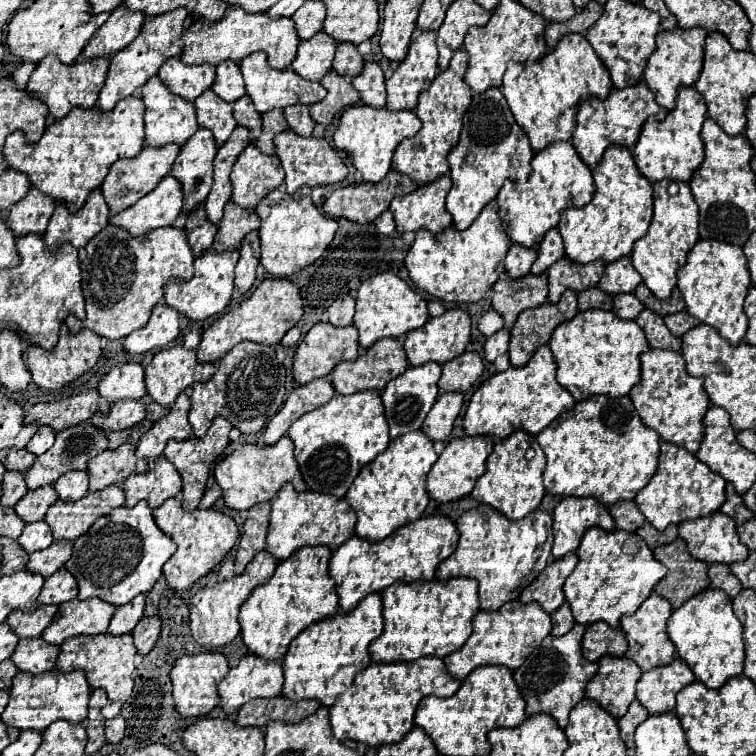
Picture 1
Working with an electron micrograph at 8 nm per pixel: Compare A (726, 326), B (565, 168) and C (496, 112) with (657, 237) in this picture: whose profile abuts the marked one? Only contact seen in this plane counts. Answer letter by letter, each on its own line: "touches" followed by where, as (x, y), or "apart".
A: touches (684, 263)
B: apart
C: apart

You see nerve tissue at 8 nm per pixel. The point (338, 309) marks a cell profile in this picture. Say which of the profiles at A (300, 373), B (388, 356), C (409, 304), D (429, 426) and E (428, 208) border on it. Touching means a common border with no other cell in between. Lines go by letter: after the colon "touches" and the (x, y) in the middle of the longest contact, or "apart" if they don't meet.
A: touches (338, 326)
B: apart
C: touches (354, 311)
D: apart
E: apart

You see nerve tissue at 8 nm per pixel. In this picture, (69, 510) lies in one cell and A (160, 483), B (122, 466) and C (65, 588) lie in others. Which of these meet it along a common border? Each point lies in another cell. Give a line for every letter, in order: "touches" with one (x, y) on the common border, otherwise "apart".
A: touches (124, 493)
B: touches (105, 488)
C: apart

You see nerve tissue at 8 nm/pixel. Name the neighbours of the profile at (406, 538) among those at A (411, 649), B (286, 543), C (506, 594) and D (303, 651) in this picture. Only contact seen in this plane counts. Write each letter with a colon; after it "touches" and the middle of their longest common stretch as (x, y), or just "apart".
A: touches (406, 581)
B: touches (344, 542)
C: touches (454, 549)
D: touches (358, 602)

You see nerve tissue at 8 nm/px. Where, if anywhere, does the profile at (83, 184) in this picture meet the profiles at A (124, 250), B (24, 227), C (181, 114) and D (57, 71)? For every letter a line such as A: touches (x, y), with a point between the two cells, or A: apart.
A: apart
B: touches (45, 193)
C: touches (143, 117)
D: touches (73, 108)

